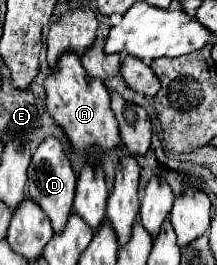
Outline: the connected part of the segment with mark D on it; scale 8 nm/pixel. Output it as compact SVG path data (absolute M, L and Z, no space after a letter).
M47 137L35 151L33 159L31 159L31 165L29 165L29 181L27 181L27 187L29 187L29 197L33 201L37 201L43 211L49 215L51 219L51 225L53 225L53 231L63 231L65 223L67 223L67 217L73 209L73 197L75 197L75 173L71 169L71 161L67 159L67 153L63 149L63 143L57 139L57 137Z

